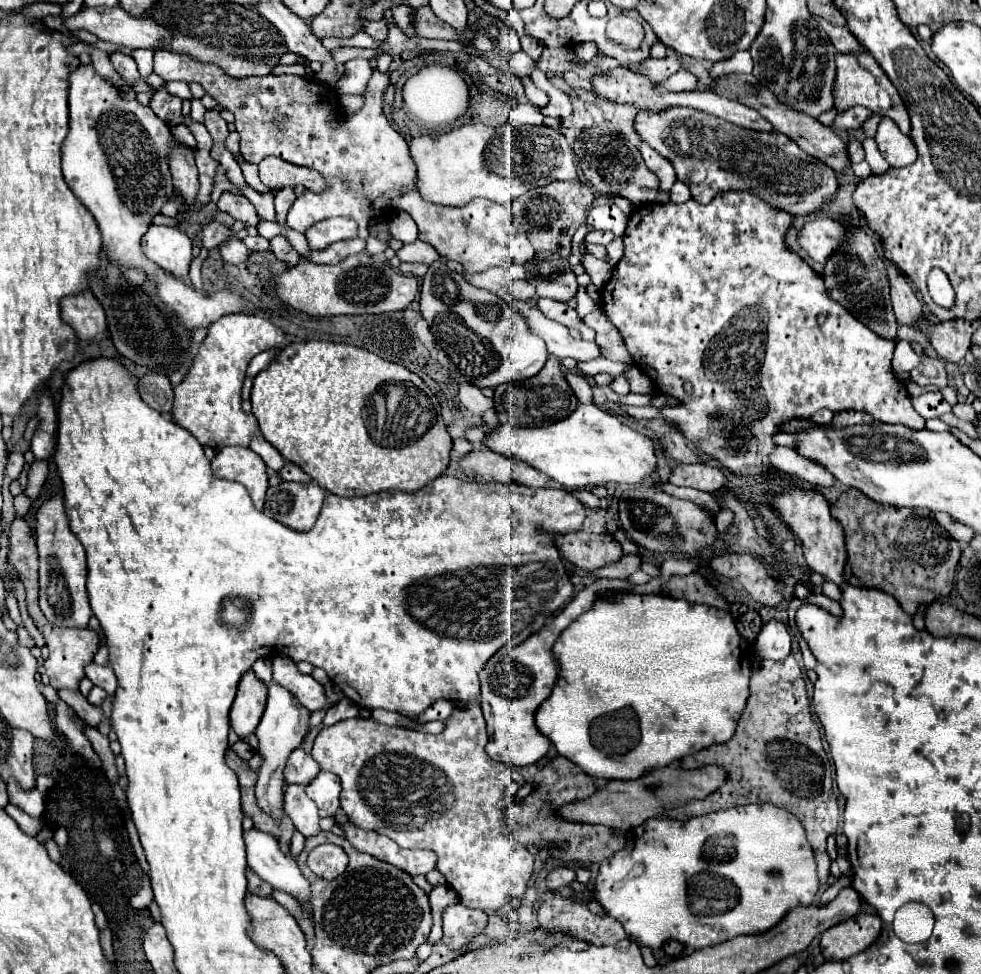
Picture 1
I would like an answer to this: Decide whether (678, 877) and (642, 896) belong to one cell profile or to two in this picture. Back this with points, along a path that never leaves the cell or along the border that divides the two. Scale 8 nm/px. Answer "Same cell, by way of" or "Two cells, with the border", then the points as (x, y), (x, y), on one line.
Same cell, by way of (660, 887)

